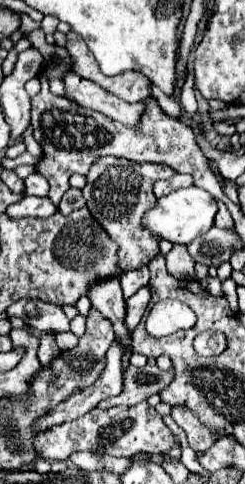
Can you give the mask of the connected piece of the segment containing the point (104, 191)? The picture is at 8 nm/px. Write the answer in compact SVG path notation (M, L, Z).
M106 156L100 158L92 164L88 172L88 182L84 186L84 198L88 202L88 210L94 216L94 220L106 230L110 240L118 244L118 272L130 272L138 270L148 260L152 260L160 248L156 238L144 224L144 214L156 206L156 196L154 196L154 182L160 178L172 178L176 170L172 170L166 164L156 164L156 162L130 162L124 158L114 158Z

